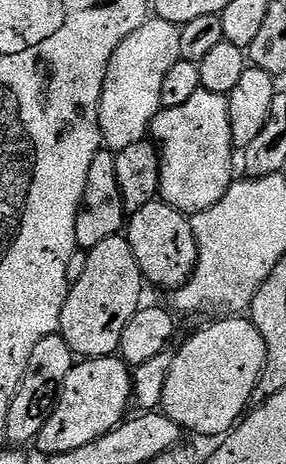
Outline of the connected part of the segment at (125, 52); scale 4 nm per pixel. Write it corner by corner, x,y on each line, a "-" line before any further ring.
149,18
113,50
99,99
99,129
110,151
120,152
125,146
148,139
153,118
163,107
161,90
165,78
181,58
179,29
180,25
173,22

